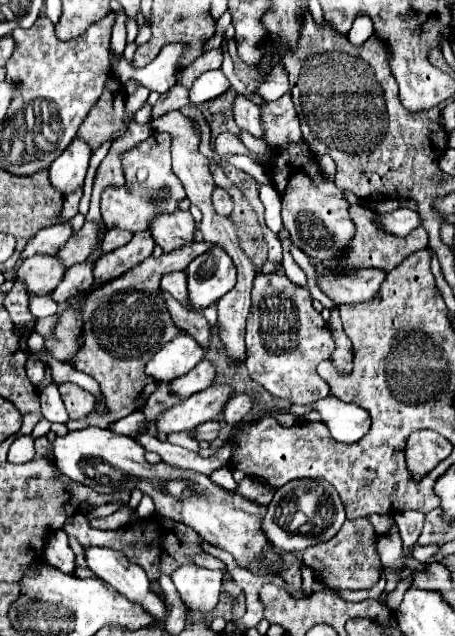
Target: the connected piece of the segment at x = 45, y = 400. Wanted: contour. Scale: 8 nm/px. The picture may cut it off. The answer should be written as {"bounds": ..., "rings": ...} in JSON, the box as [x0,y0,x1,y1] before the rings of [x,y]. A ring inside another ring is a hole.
{"bounds":[39,383,70,423],"rings":[[[54,383],[44,388],[39,396],[42,416],[48,421],[66,423],[70,419],[58,388]]]}

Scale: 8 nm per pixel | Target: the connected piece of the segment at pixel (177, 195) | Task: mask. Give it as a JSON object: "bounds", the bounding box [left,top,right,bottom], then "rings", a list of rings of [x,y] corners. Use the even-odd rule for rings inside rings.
{"bounds":[102,132,186,232],"rings":[[[154,132],[150,138],[122,154],[122,172],[126,184],[120,188],[104,188],[102,192],[102,222],[106,228],[124,228],[130,232],[146,230],[150,216],[158,212],[176,212],[180,200],[186,198],[184,186],[172,172],[170,164],[170,134]]]}

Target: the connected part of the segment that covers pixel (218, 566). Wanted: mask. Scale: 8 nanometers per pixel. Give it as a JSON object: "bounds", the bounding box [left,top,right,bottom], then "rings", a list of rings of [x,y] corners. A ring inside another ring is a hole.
{"bounds":[196,556,232,580],"rings":[[[198,556],[196,558],[197,566],[204,566],[204,568],[210,568],[210,570],[222,570],[222,574],[224,574],[224,578],[226,580],[230,580],[232,576],[230,576],[230,572],[228,572],[228,568],[226,568],[226,564],[222,562],[222,560],[218,560],[218,558],[214,558],[214,556]]]}

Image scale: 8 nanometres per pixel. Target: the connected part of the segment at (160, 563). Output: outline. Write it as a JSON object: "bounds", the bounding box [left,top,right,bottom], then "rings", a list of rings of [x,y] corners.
{"bounds":[62,512,204,582],"rings":[[[78,512],[74,514],[70,520],[66,520],[66,524],[62,526],[68,536],[74,536],[82,548],[114,548],[126,554],[126,558],[138,566],[142,566],[150,578],[150,582],[158,582],[158,578],[162,574],[172,576],[178,566],[184,564],[194,564],[194,556],[204,552],[202,550],[202,538],[198,536],[198,532],[194,532],[192,528],[186,528],[186,524],[178,524],[176,520],[164,518],[164,516],[150,516],[144,520],[134,520],[130,524],[126,524],[126,528],[118,528],[118,530],[96,530],[90,528],[88,520]]]}

